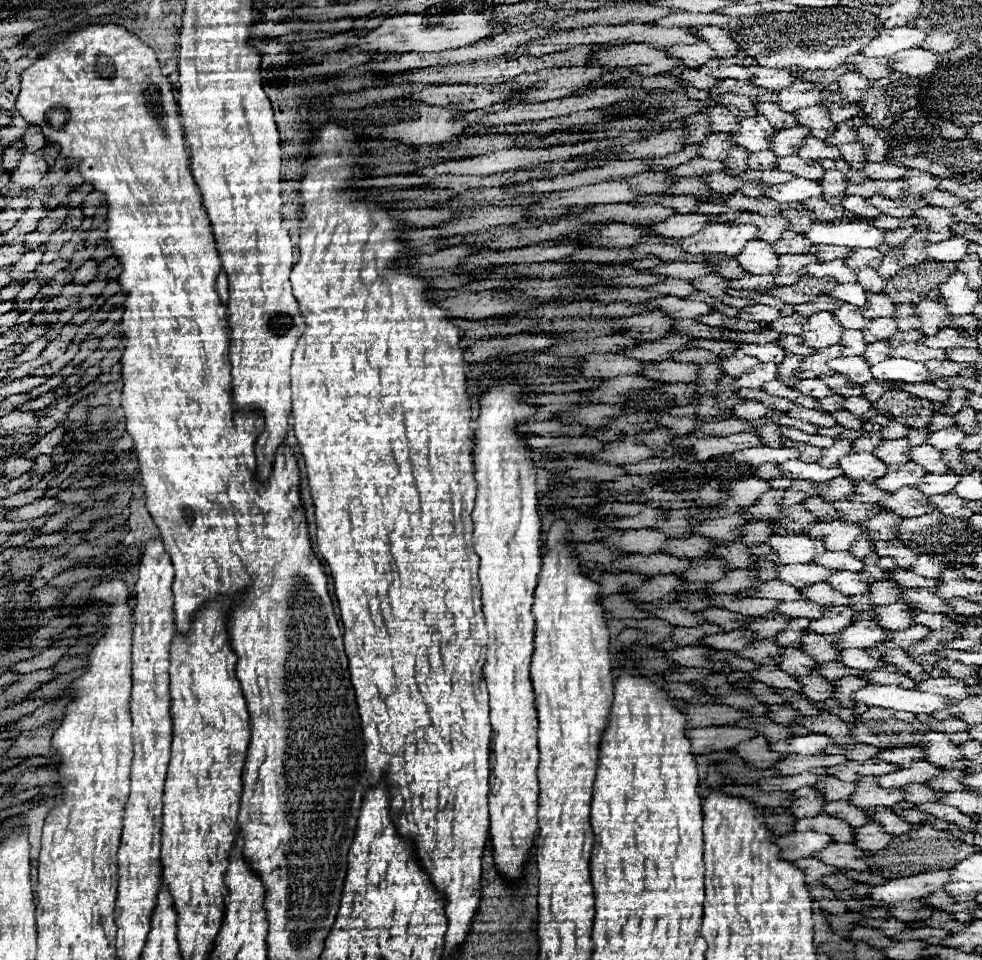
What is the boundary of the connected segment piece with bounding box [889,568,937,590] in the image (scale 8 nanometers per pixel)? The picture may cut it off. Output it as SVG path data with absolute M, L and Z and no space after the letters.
M895 568L893 572L889 572L889 580L893 580L895 584L899 584L903 588L927 588L927 590L933 590L937 586L937 580L917 576L917 574L901 570L901 568Z

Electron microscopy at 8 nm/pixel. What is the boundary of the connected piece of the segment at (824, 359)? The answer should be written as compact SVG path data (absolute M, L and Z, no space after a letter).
M831 346L831 348L823 348L823 350L817 350L815 354L807 356L801 360L795 376L797 378L817 378L821 374L829 374L833 376L835 372L829 368L829 360L839 356L839 346Z

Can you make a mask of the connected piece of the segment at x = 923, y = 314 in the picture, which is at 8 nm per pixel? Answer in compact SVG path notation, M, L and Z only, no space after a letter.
M923 300L923 302L917 304L917 306L921 306L921 310L919 310L919 320L921 320L919 332L921 332L923 336L935 334L935 332L939 330L939 324L949 316L941 304L931 302L931 300Z

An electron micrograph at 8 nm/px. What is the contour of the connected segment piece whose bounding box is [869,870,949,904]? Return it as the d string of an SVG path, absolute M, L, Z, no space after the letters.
M949 870L913 874L907 878L897 878L897 880L889 880L885 884L873 886L869 892L869 898L881 900L887 904L897 902L897 900L923 898L923 896L929 896L931 892L941 890L947 880L949 880Z

